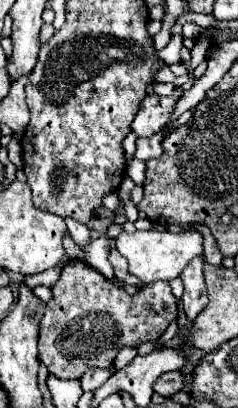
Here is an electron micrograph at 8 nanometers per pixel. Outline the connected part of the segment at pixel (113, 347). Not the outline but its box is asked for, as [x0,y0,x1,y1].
[39,260,179,380]

